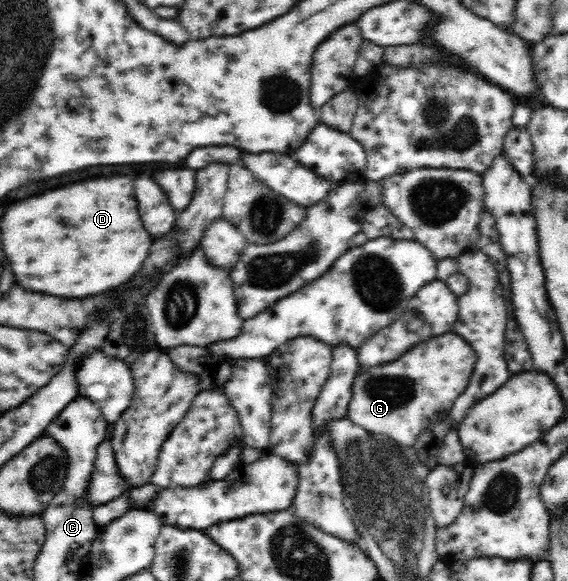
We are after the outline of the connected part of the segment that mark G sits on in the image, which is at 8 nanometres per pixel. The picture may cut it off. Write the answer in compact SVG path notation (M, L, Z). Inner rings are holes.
M451 331L412 346L397 359L389 360L353 378L347 417L373 434L383 434L412 447L421 441L425 426L440 412L450 414L451 406L468 386L476 353L461 336Z

